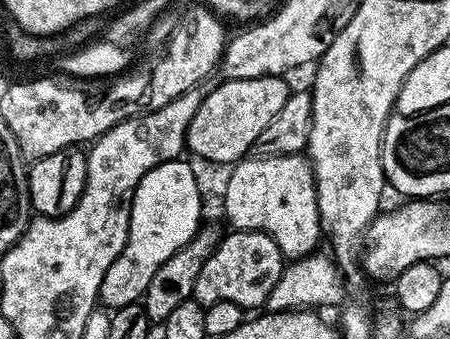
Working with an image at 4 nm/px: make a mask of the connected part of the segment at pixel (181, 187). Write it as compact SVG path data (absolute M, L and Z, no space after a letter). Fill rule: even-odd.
M183 158L171 159L142 177L132 198L128 243L110 269L106 269L106 277L102 277L98 299L105 308L140 303L150 285L150 277L158 273L158 265L170 261L173 253L182 249L200 230L200 187L191 165L184 162Z

